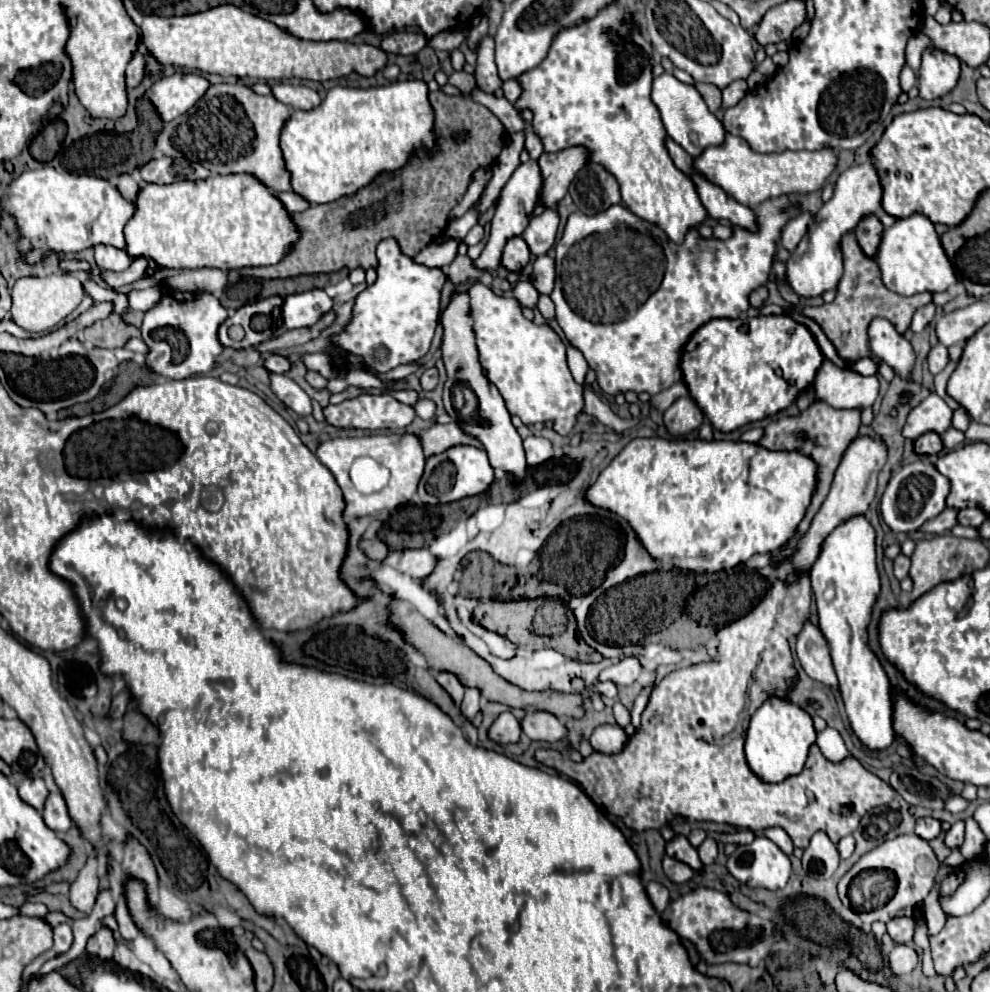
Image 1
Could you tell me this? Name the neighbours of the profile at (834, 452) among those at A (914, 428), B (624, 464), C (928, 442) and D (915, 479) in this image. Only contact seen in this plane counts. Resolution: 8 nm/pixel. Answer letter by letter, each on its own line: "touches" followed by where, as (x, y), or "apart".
A: apart
B: touches (813, 489)
C: apart
D: apart

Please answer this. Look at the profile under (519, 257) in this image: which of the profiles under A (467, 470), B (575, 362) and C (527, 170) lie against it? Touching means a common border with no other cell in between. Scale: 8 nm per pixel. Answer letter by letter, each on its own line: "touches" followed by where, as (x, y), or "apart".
A: apart
B: apart
C: touches (504, 246)

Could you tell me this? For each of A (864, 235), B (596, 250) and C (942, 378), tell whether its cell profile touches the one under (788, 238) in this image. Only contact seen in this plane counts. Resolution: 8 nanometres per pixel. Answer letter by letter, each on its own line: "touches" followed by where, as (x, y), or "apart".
A: apart
B: touches (785, 225)
C: apart

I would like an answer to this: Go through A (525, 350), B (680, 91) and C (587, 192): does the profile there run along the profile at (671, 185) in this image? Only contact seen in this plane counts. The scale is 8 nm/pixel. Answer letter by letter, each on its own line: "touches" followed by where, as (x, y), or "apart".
A: apart
B: touches (657, 108)
C: touches (611, 174)

